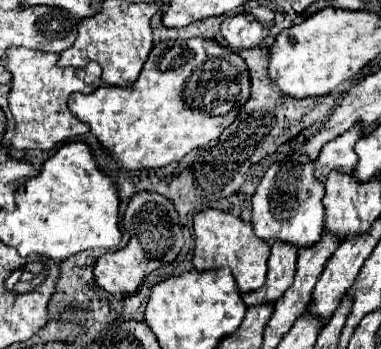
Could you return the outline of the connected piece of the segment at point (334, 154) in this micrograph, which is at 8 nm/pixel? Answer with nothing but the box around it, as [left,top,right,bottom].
[314,126,362,182]

